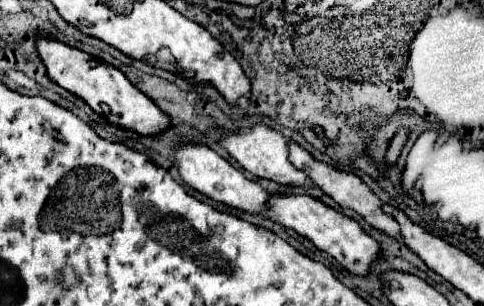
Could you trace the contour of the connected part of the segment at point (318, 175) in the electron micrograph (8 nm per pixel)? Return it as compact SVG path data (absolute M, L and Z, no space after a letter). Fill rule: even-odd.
M295 141L289 143L289 151L291 151L293 165L297 167L297 161L303 161L303 167L301 167L301 169L311 177L311 181L313 181L319 189L323 189L329 197L333 197L333 201L335 201L337 205L341 205L343 209L353 209L353 211L359 213L371 227L383 231L385 235L389 235L389 237L393 237L393 239L401 239L399 223L381 209L381 207L383 207L381 199L379 199L357 175L353 175L353 173L343 173L343 171L335 171L335 169L329 167L327 163L321 163L321 161L317 161L317 159L313 159L313 157L311 157L303 147L299 147Z

